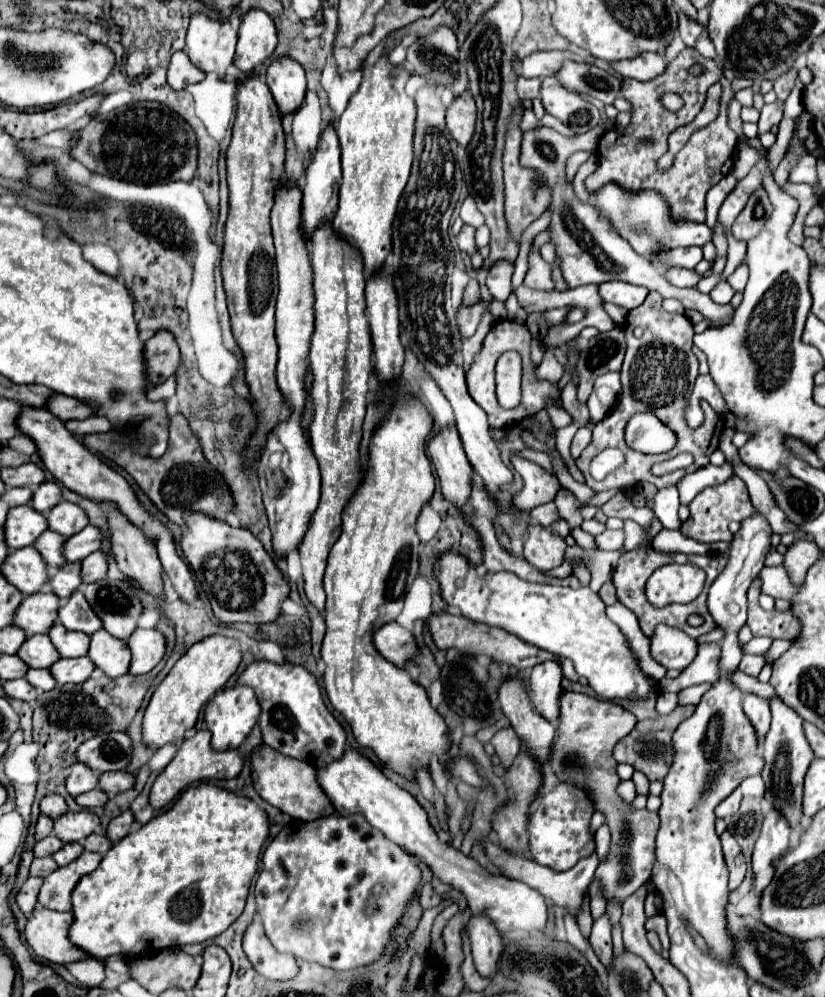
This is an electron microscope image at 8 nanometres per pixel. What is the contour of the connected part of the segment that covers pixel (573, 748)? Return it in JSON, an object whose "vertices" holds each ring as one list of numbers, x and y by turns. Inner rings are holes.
{"vertices":[[566,690,560,698,560,726,556,750,552,750,552,772,566,782,572,782,580,788,588,788,592,792,594,808,606,814,606,824,612,832,612,846,608,862,600,862,596,870,596,878,604,884,606,898,624,900,640,886,644,886,650,878,652,870,652,854,654,854,654,838,658,830,658,814,644,810,630,810,626,802,622,802,616,794,616,786,620,782,616,774,616,760,612,758,612,746,624,738,636,726,636,716,632,716,622,706,610,700,598,700,592,696,584,696,580,692]]}

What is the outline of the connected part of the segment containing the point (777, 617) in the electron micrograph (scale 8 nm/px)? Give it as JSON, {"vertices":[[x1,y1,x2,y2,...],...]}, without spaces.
{"vertices":[[760,578,752,582,747,592,748,619,747,626,752,630,754,636,768,636,768,638,786,638,792,640,800,632,800,622,792,610,788,608,784,612,774,609,764,612,758,606,758,596,760,596]]}

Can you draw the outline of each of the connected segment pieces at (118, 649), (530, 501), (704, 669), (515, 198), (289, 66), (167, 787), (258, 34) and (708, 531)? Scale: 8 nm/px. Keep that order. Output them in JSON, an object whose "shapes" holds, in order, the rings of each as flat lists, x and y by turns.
{"shapes":[[[98,630,90,638,92,642,88,658,92,660,92,664,110,678,124,676,128,672,128,662,130,662,126,642,112,638,106,630]],[[510,452,510,462,514,466,514,470,522,476,522,490,518,494,514,494,514,506,518,510,532,510,540,504,553,501,560,483,557,477,550,472,546,472,542,466,518,456,516,452]],[[716,642,700,644,698,654,692,660,692,664,684,668,678,678,662,678,660,690,678,694,680,690,688,686,702,684,702,682,714,682,718,678,718,658,720,658,720,646]],[[516,110,514,120,510,124,508,130,508,138,506,138,506,148,504,148,504,212,506,212,506,222,508,222,508,232,510,236,520,244,524,230,536,220,540,218,550,202,552,202,552,190,546,186,544,178,532,170,520,164,520,140,522,140,522,130,518,128,518,120,520,120,520,110]],[[290,58,274,60,268,66,266,84,274,96,280,116,294,114,304,102,306,74,304,74,304,68]],[[200,730,200,732,196,732,196,736,186,738,182,742,182,746,178,748,176,756,172,758,172,762,154,780,152,790,150,790,150,804,152,804,152,808,160,810,160,808,168,806,184,788,188,788,188,786,192,786,196,782,234,778,234,776,240,774,242,762,244,762,244,758,236,750,228,750,224,754,212,752,210,750,210,734,208,734,208,730]],[[250,10,240,24,234,66,242,74,252,74,256,66,274,54,276,44,276,28,270,16,262,10]],[[730,476,724,484,720,486,710,486,708,490,700,492,690,504,690,518,682,524,682,534,686,538,692,538,696,542,716,542,716,540,730,540,732,534,728,530,728,524,732,520,744,520,746,516,751,516,755,512,746,484,738,476]]]}

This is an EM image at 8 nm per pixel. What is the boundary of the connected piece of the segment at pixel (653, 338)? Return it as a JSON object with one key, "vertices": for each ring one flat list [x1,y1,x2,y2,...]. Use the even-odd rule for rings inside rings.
{"vertices":[[650,292,648,298,646,298,646,302,644,302,644,306,638,306,636,310,628,312,624,330,626,330,628,348,626,348,626,358,624,358,622,370,620,370,620,378,622,378,620,400,618,400,616,408,610,410,608,416,604,420,600,420,592,428,592,442,582,452,582,456,576,460,576,464,582,470,582,474,586,476,586,484,592,490,626,490,626,488,634,488,640,482,650,482,656,488,672,486,684,474,688,474,688,472,692,472,692,470,696,470,700,466,706,466,710,462,710,454,718,448,718,440,720,440,721,433,725,428,724,417,721,416,721,418,718,418,718,414,712,410,712,406,702,400,702,410,706,414,706,422,698,430,690,430,688,424,686,424,684,410,688,406,688,398,692,394,694,380,698,376,698,360,692,354,692,336,694,336,694,330,692,330,692,324,688,320,688,316,664,312,662,310,662,298,660,298,660,294],[638,326,644,328,644,334,640,338,634,336,634,328,638,328],[638,412,654,414,656,418,660,418,662,424,670,426,676,432,678,444,676,444,676,448,670,454,664,454,664,456,646,456,642,452,632,452,632,448,628,448,628,444,624,440,624,428,626,428,628,420,634,414,638,414],[604,448,620,448,624,452,624,456,626,456,626,464,622,468,614,470,612,474,608,474,602,482,596,482,590,476,588,466,590,466,590,460,598,452,602,452],[680,452,690,452,694,456,694,464,690,468,676,470,676,472,660,476,660,478,650,476,650,466,654,462,668,460,668,458,672,458,674,454,680,454]]}

